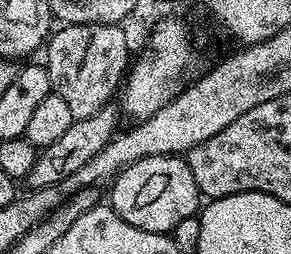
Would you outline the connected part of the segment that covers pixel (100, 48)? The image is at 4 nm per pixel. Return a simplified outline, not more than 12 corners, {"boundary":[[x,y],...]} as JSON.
{"boundary":[[70,23],[46,43],[73,120],[117,98],[130,70],[115,23]]}

